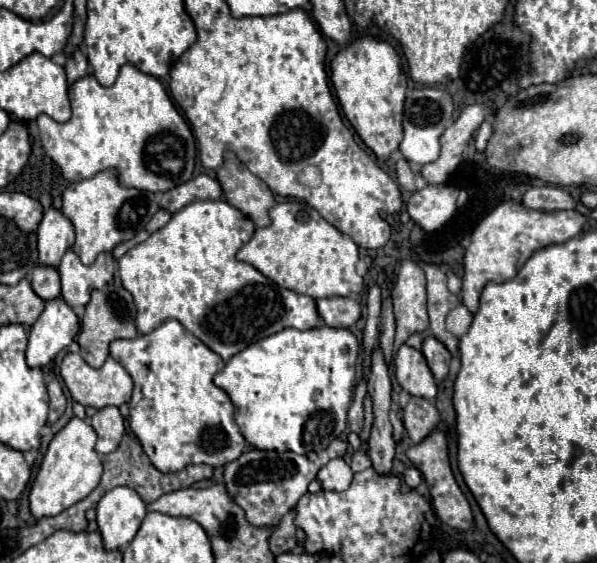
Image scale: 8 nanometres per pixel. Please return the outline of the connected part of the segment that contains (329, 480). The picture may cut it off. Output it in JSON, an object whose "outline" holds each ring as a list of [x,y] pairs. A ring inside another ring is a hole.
{"outline":[[[331,459],[317,473],[317,481],[321,483],[321,487],[329,491],[345,491],[351,479],[353,479],[353,471],[343,459]]]}

